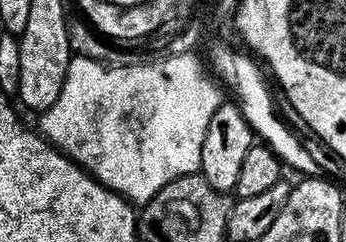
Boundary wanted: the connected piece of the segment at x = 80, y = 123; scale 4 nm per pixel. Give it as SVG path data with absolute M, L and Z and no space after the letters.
M195 51L183 52L177 56L165 55L164 60L156 60L153 64L141 62L130 66L122 66L121 68L100 64L96 60L91 60L85 56L73 55L69 59L64 85L54 102L54 106L47 108L39 117L41 128L39 128L39 131L57 152L79 164L99 184L124 197L133 206L148 204L150 198L154 198L154 194L158 194L158 190L162 190L162 186L166 186L166 182L174 182L174 178L179 176L195 176L199 173L200 163L202 162L202 142L206 142L206 126L210 126L210 118L214 118L214 114L220 109L222 103L222 97L220 97L221 85L206 71L205 61L203 64L196 55Z

